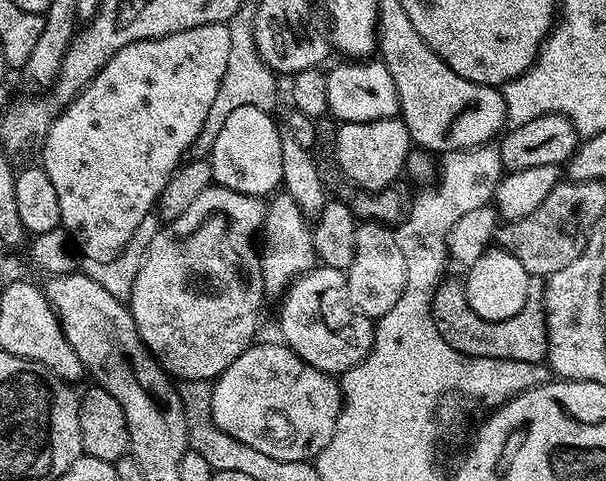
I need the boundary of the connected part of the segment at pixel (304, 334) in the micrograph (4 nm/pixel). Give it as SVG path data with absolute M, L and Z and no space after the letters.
M319 264L308 274L301 275L281 299L283 307L279 310L279 330L282 341L290 350L297 352L301 360L313 364L321 372L332 376L342 376L349 368L358 366L375 341L375 327L372 319L364 314L351 312L351 315L333 330L326 322L323 305L334 298L343 298L347 275L337 268Z

